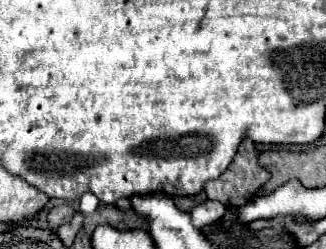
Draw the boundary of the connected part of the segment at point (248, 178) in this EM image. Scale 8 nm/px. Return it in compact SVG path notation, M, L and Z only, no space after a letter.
M243 138L233 162L221 174L221 178L211 180L203 186L209 200L217 200L225 206L243 206L253 194L269 182L271 174L259 166L255 144L249 138Z

